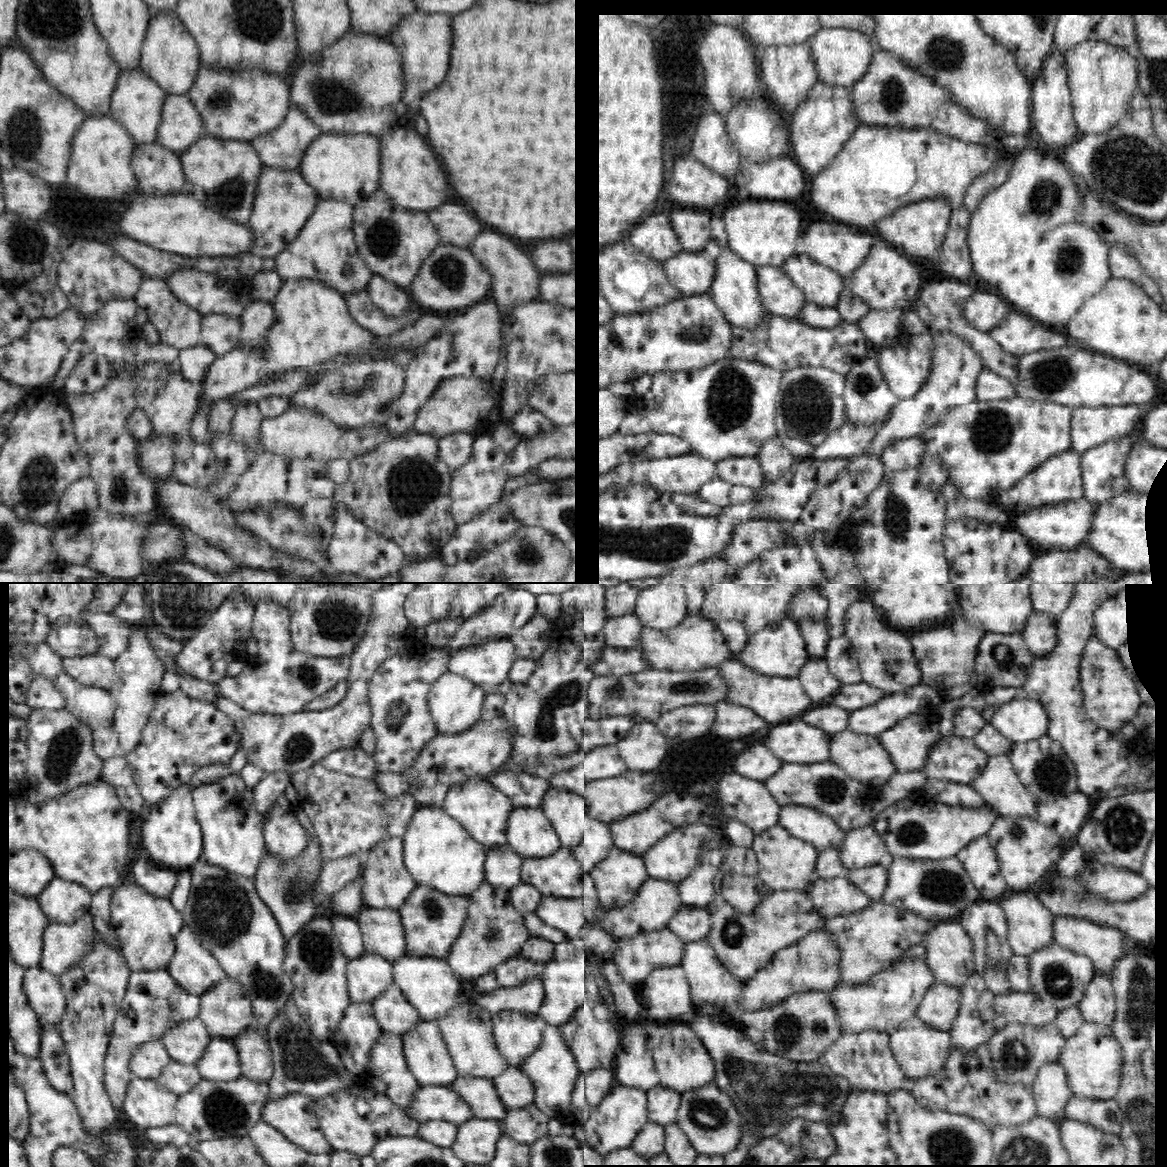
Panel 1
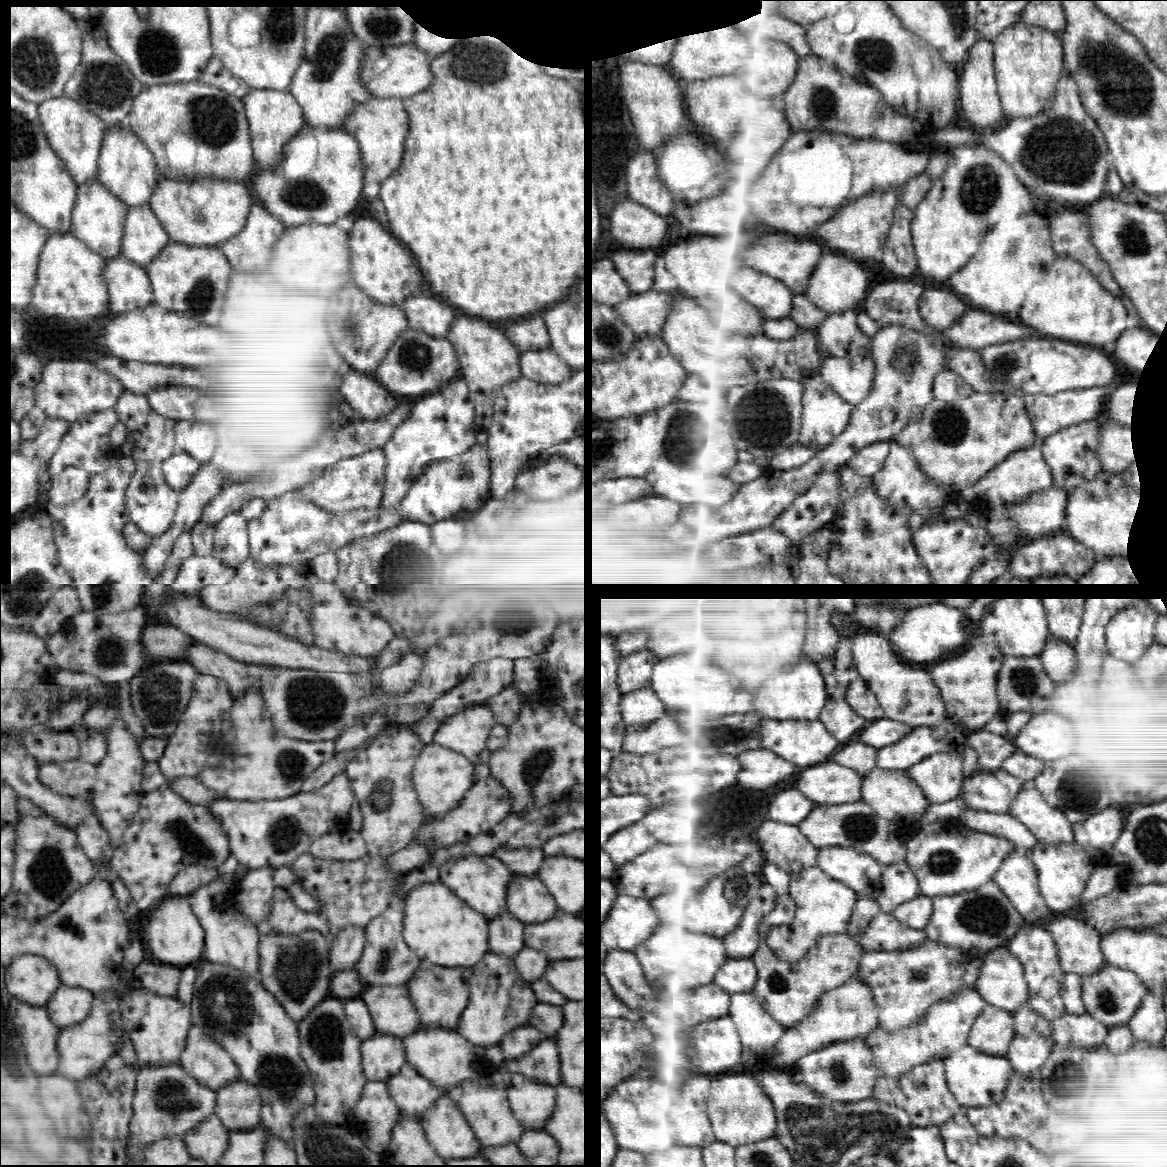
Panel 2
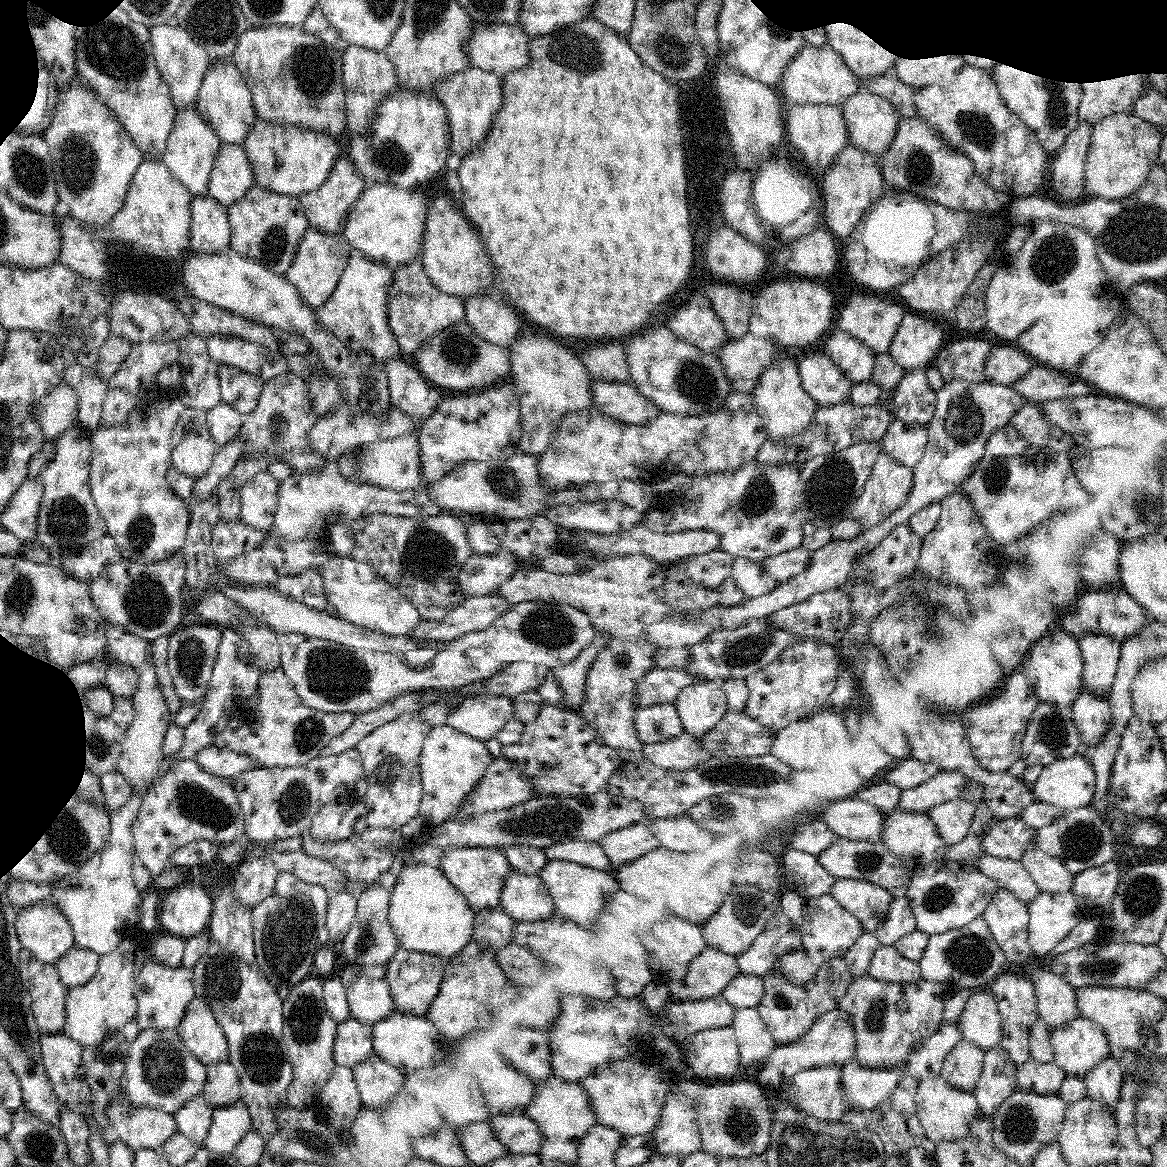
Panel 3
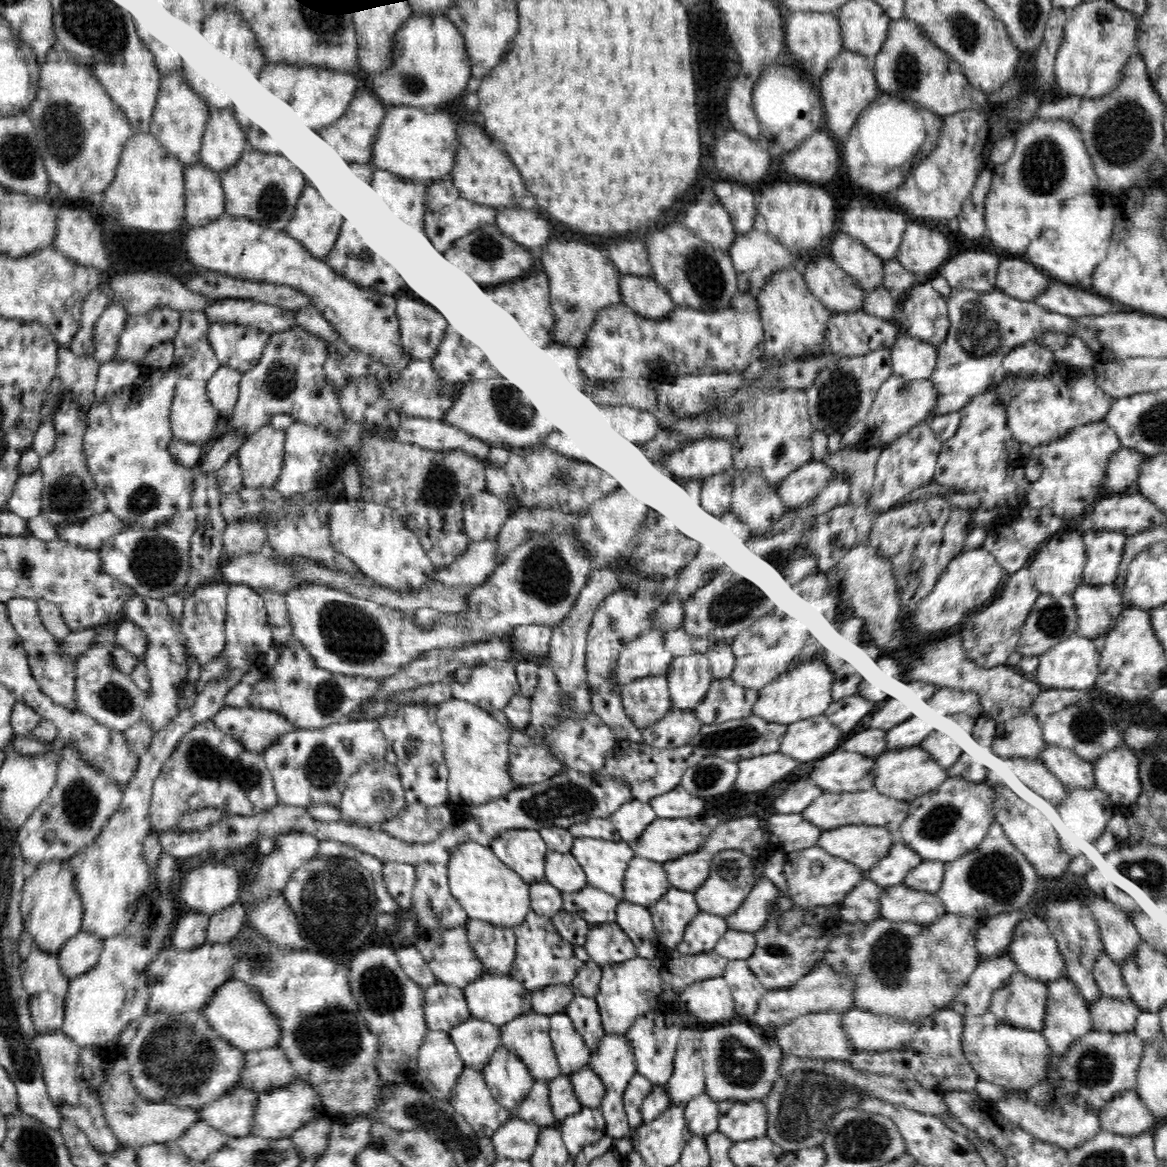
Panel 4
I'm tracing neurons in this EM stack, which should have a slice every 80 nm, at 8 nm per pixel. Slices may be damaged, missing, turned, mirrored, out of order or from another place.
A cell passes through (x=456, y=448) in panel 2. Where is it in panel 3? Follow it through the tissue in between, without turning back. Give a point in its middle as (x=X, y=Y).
(x=482, y=427)

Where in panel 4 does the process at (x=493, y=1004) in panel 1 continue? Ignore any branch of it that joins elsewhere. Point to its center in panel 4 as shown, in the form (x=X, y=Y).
(x=585, y=1013)

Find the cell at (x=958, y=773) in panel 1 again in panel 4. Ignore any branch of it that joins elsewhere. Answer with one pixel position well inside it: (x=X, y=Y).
(x=1023, y=736)

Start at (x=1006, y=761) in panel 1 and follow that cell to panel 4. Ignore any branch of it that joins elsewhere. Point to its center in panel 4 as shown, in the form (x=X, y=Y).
(x=1072, y=771)

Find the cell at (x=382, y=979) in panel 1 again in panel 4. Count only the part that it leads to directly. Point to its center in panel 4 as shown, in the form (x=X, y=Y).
(x=447, y=1007)

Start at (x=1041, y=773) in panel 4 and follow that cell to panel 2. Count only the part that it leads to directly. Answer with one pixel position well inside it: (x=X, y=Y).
(x=1001, y=824)

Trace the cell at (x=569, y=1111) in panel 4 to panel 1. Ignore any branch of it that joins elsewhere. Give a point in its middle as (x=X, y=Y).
(x=480, y=1093)

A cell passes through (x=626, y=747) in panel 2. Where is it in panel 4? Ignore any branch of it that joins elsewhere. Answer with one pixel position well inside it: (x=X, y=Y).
(x=676, y=729)

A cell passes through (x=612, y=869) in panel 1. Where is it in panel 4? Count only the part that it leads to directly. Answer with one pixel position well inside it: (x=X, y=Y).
(x=670, y=915)

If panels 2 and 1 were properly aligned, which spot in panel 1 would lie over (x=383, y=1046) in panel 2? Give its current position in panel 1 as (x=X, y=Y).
(x=375, y=966)

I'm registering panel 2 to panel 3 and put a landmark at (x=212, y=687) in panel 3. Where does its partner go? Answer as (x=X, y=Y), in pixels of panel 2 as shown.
(x=185, y=720)

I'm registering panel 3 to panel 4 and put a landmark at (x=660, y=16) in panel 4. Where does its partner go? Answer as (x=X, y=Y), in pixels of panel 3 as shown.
(x=654, y=97)

